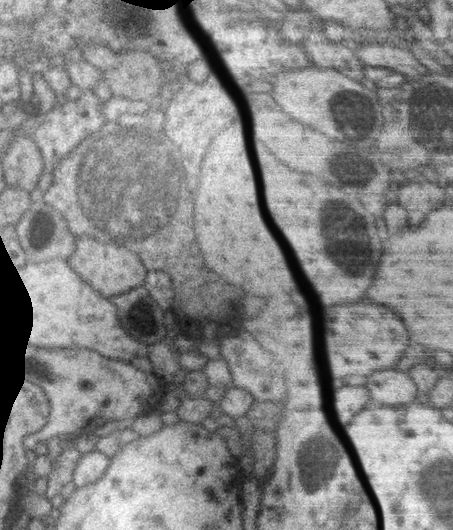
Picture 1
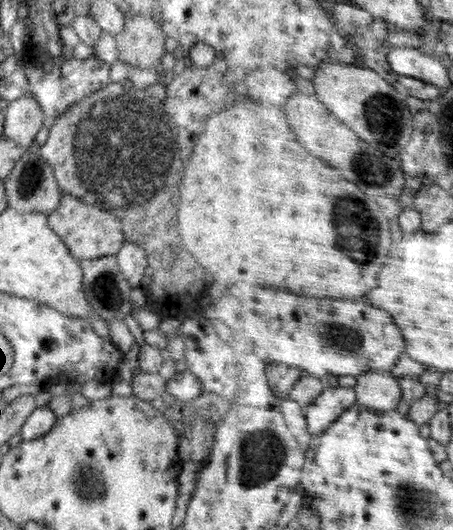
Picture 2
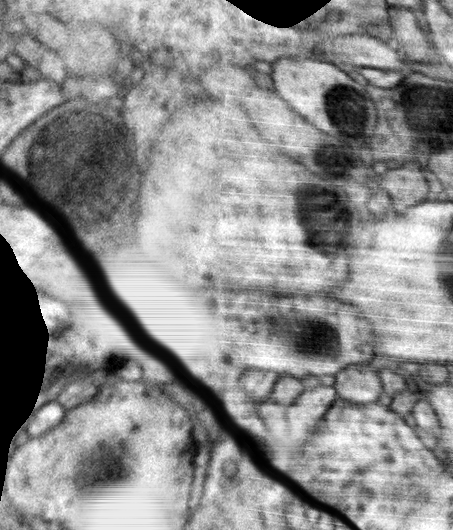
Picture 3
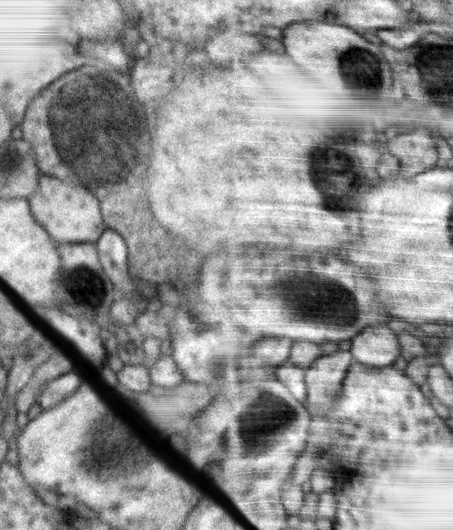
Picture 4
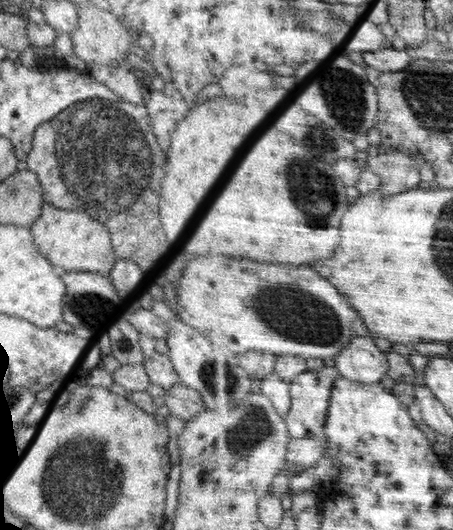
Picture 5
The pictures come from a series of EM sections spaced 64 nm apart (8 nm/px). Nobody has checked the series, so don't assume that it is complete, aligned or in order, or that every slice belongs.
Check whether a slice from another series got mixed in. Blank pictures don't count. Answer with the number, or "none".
none

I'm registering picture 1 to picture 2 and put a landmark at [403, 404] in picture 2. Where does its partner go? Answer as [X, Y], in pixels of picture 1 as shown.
[420, 393]

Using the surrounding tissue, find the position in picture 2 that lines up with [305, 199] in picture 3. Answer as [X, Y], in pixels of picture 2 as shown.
[337, 204]

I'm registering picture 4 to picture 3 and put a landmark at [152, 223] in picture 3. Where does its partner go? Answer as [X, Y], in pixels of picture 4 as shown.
[167, 189]

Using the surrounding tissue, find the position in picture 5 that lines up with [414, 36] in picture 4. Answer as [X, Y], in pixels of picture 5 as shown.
[400, 61]

